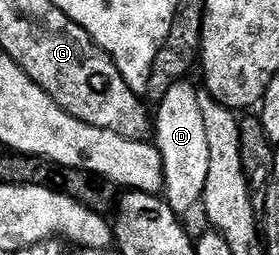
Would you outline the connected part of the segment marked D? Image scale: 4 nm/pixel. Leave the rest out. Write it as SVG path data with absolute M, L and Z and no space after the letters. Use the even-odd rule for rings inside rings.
M185 79L171 85L166 95L159 97L156 113L154 109L154 144L162 155L164 168L162 197L178 215L185 215L201 204L210 171L210 148L206 143L199 92L190 82Z

